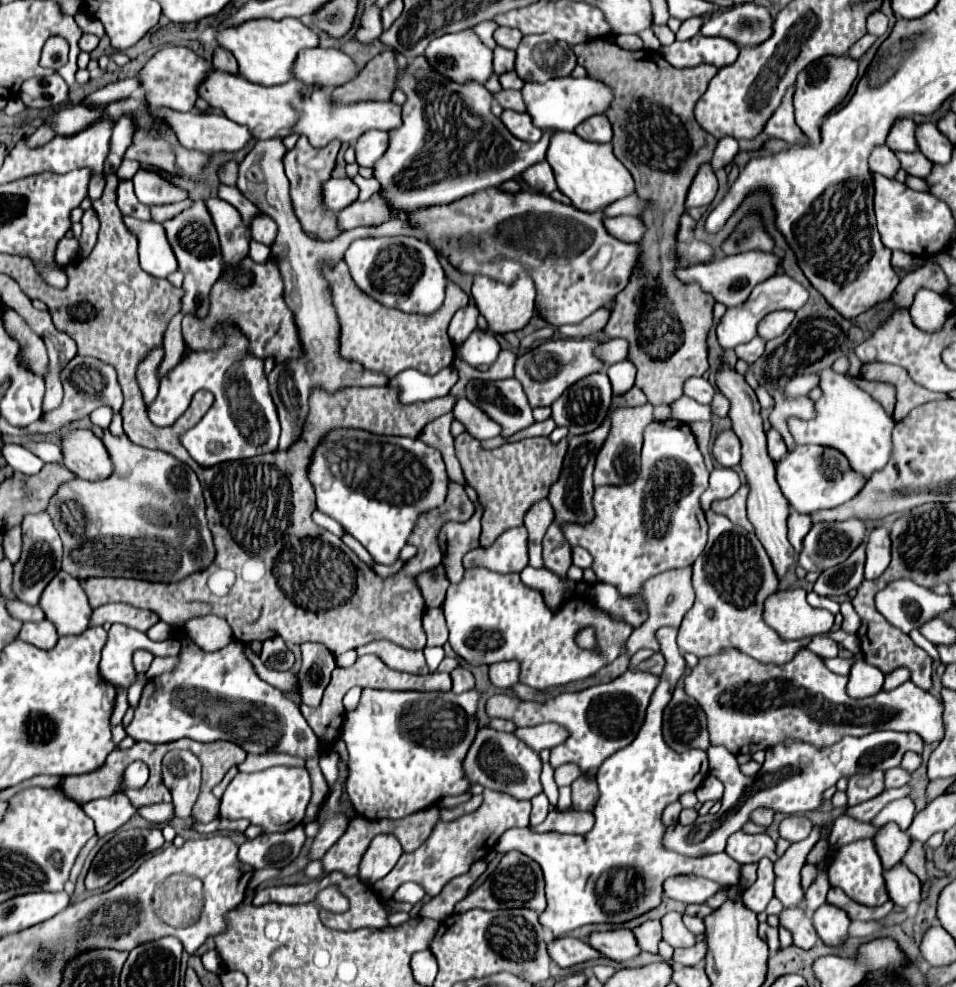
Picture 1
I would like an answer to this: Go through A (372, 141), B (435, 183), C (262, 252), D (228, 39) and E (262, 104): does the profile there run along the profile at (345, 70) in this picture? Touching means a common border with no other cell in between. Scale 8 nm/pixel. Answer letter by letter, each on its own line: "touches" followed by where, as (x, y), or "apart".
A: apart
B: apart
C: apart
D: touches (296, 55)
E: touches (301, 81)

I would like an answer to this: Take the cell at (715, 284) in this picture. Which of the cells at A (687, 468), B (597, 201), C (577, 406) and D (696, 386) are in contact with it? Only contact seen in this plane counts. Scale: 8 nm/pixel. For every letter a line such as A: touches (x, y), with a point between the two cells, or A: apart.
A: apart
B: apart
C: apart
D: apart

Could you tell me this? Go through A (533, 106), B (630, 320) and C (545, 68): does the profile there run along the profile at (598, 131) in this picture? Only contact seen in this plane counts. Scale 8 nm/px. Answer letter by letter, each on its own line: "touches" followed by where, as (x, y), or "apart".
A: touches (587, 117)
B: touches (610, 126)
C: apart

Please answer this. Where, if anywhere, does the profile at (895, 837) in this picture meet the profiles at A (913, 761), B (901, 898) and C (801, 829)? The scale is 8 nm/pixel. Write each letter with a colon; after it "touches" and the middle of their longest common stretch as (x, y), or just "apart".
A: apart
B: touches (893, 865)
C: apart

